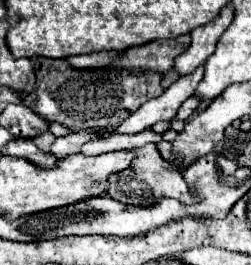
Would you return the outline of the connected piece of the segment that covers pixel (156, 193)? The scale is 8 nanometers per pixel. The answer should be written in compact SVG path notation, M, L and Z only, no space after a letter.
M146 144L144 148L136 148L136 162L132 164L132 170L112 174L108 194L114 200L118 200L122 204L132 204L132 206L154 206L162 198L176 198L182 204L198 202L198 198L190 192L180 168L176 164L164 160L154 144Z

